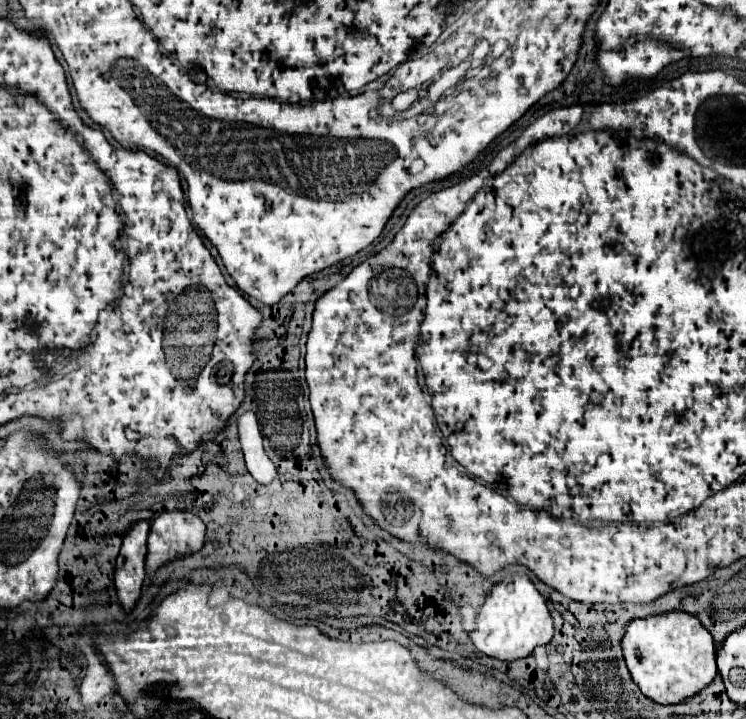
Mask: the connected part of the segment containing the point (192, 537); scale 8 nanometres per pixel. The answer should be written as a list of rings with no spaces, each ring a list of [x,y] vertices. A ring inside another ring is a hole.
[[[174,509],[164,511],[152,521],[148,533],[148,555],[146,569],[154,571],[162,563],[194,553],[204,543],[204,523],[196,513]]]

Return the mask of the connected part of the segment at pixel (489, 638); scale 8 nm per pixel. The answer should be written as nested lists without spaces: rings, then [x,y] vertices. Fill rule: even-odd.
[[[522,573],[508,575],[490,589],[484,605],[480,607],[476,629],[468,633],[478,651],[502,661],[514,661],[530,655],[538,645],[550,643],[552,635],[554,625],[546,601],[542,599],[534,583]]]

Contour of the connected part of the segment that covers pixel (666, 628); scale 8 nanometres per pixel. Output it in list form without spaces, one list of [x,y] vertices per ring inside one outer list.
[[[686,611],[630,621],[620,645],[634,683],[656,703],[680,703],[702,691],[718,673],[712,635],[702,627],[698,617]]]

